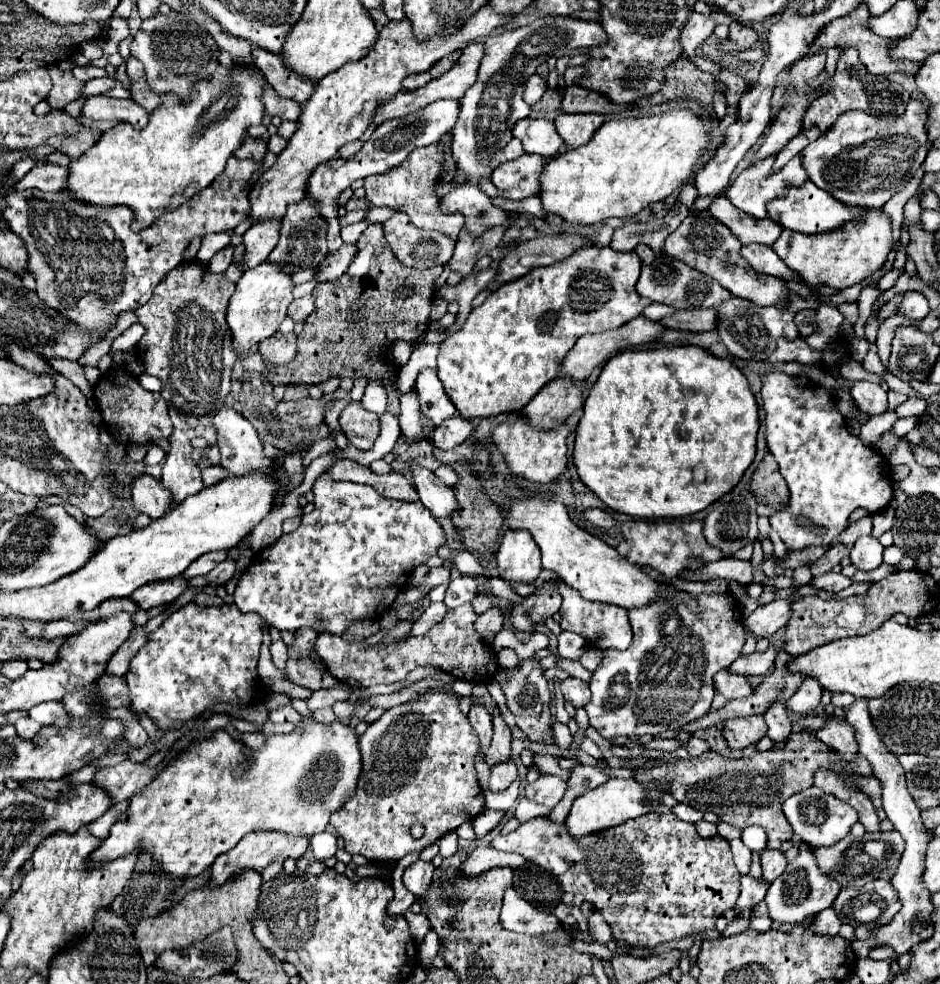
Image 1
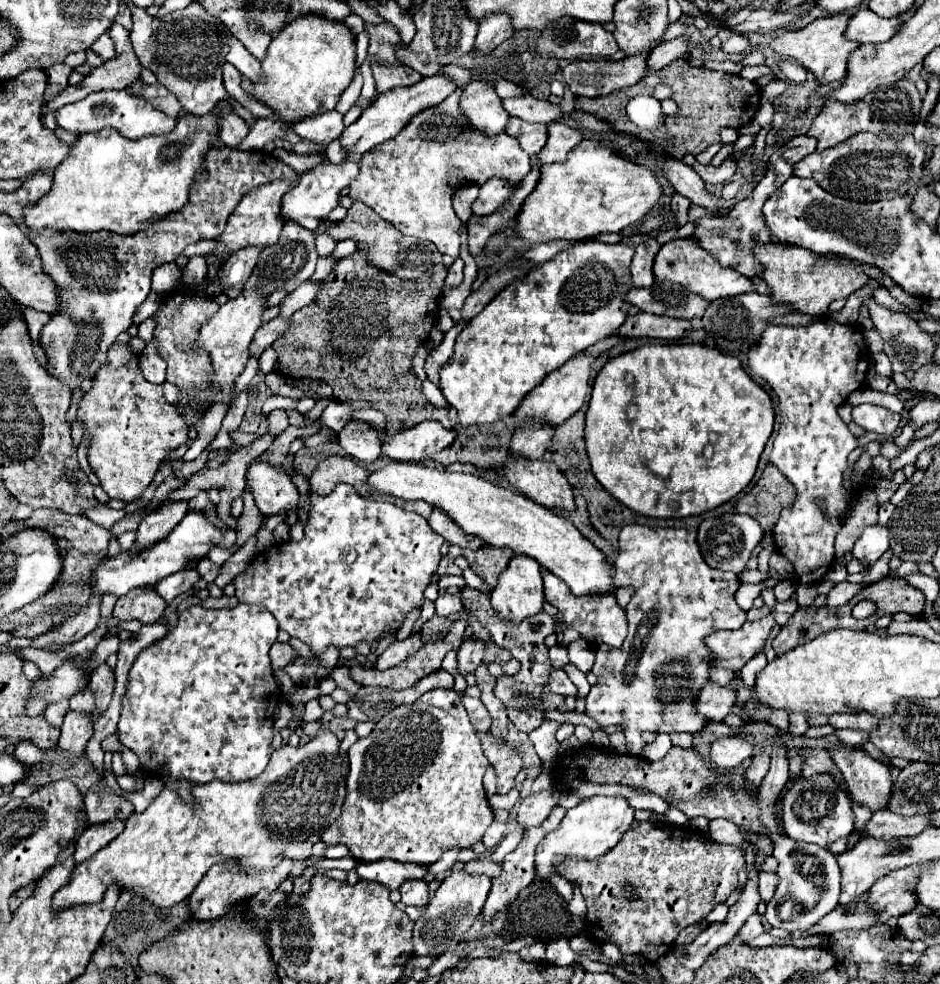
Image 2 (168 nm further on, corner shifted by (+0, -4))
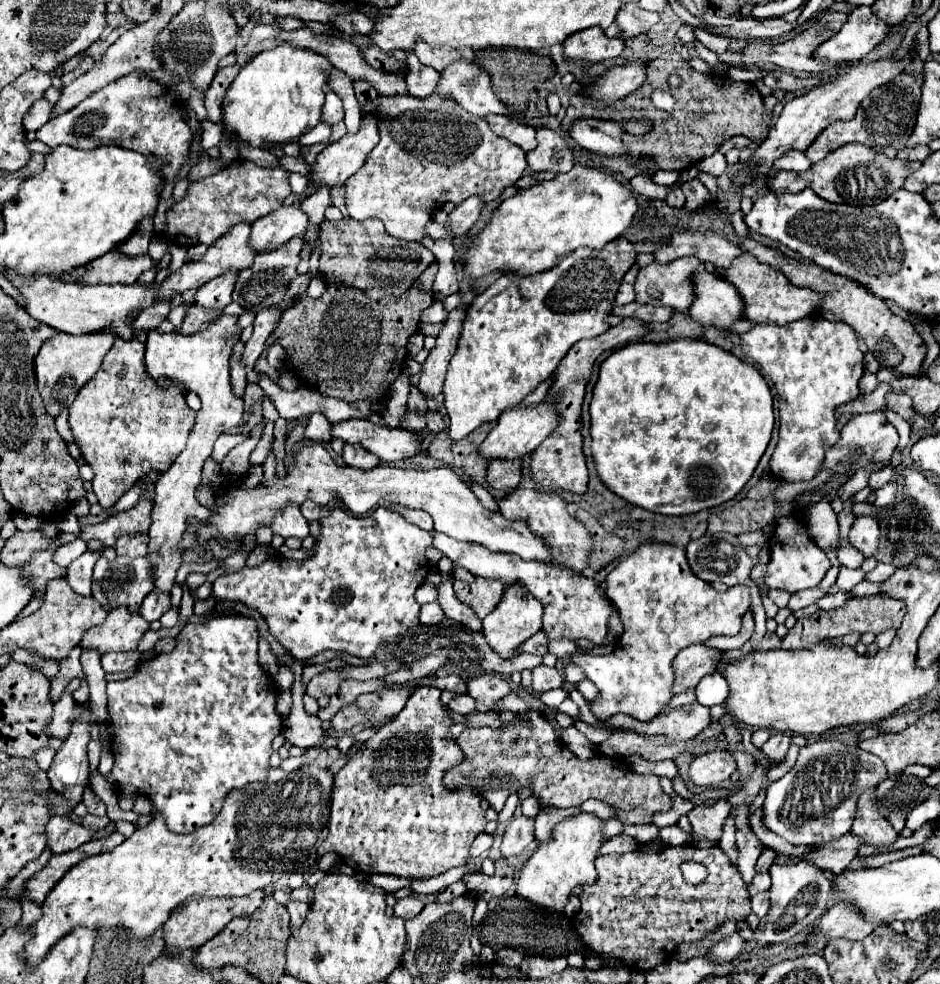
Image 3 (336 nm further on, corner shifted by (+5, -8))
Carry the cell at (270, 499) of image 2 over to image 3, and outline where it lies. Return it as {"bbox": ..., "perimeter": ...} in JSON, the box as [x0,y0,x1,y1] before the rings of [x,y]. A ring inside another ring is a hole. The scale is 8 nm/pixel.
{"bbox":[272,503,308,539],"perimeter":[[[294,503],[284,505],[284,509],[280,509],[274,519],[272,519],[272,531],[282,535],[282,537],[298,537],[304,539],[308,535],[308,521],[304,519],[304,515],[300,513],[300,507]]]}

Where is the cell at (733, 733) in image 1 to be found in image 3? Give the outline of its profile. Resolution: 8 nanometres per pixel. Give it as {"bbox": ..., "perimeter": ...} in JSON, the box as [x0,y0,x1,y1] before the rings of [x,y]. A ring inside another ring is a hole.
{"bbox":[688,749,736,787],"perimeter":[[[716,749],[706,755],[698,755],[688,771],[690,783],[696,787],[710,787],[720,781],[726,781],[736,769],[736,759],[726,749]]]}

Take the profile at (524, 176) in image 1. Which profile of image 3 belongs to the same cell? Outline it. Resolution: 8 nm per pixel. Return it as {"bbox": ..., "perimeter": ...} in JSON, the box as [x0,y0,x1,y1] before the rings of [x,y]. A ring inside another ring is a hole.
{"bbox":[446,197,484,237],"perimeter":[[[468,197],[466,201],[462,201],[460,205],[454,207],[454,211],[450,213],[450,221],[446,223],[448,229],[458,237],[470,231],[470,227],[478,221],[480,211],[484,207],[484,201],[480,197]]]}

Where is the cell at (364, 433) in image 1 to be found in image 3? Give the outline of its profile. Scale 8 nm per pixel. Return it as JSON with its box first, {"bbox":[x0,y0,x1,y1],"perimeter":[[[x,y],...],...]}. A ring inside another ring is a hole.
{"bbox":[342,443,380,469],"perimeter":[[[346,443],[344,445],[344,453],[342,453],[342,459],[346,465],[350,467],[358,467],[358,469],[372,469],[380,463],[380,459],[372,453],[368,453],[364,447],[360,445],[350,445]]]}

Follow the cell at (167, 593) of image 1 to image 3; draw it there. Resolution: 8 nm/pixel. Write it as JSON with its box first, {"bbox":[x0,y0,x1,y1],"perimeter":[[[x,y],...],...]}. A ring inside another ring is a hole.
{"bbox":[82,607,150,655],"perimeter":[[[116,607],[108,613],[102,625],[88,629],[82,637],[82,649],[96,649],[100,655],[110,651],[134,651],[138,641],[148,631],[150,623],[126,607]]]}

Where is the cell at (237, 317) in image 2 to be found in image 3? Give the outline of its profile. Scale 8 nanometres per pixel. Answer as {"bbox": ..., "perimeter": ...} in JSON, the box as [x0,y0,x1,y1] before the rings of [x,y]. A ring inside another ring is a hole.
{"bbox":[146,315,244,591],"perimeter":[[[220,315],[210,327],[194,333],[194,335],[182,335],[182,333],[160,333],[160,331],[150,331],[148,333],[148,341],[146,341],[146,371],[152,375],[152,379],[160,379],[160,377],[170,377],[170,379],[178,379],[180,383],[186,385],[188,391],[194,391],[200,401],[202,401],[202,409],[196,413],[196,423],[194,429],[188,437],[188,445],[186,449],[178,455],[178,459],[172,463],[172,467],[168,471],[164,471],[160,475],[160,479],[156,481],[156,509],[152,511],[152,529],[150,529],[150,545],[148,545],[148,553],[152,553],[152,549],[160,549],[160,557],[156,559],[156,587],[160,591],[170,591],[176,579],[176,571],[178,567],[184,563],[184,551],[178,549],[182,535],[186,531],[186,519],[188,517],[198,517],[200,521],[206,521],[210,517],[210,509],[206,509],[204,505],[198,503],[196,499],[196,487],[202,479],[202,465],[204,461],[210,457],[212,453],[212,445],[216,441],[216,437],[220,433],[230,431],[232,427],[240,425],[242,421],[242,413],[244,413],[244,401],[240,397],[236,397],[232,393],[232,383],[230,383],[230,355],[234,345],[240,341],[240,327],[238,327],[238,317],[236,315]]]}

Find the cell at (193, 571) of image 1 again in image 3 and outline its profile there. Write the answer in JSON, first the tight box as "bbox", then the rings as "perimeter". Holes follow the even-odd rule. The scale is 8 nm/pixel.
{"bbox":[140,587,170,623],"perimeter":[[[156,587],[146,595],[146,599],[140,607],[140,611],[144,613],[144,617],[150,623],[160,619],[168,609],[170,609],[170,593],[160,593]]]}

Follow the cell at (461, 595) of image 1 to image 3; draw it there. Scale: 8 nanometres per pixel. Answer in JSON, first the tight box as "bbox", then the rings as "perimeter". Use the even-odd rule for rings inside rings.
{"bbox":[420,601,446,625],"perimeter":[[[434,601],[434,603],[426,603],[426,605],[422,605],[422,609],[420,609],[420,623],[422,625],[436,625],[436,623],[440,623],[442,619],[444,619],[446,615],[444,615],[444,611],[440,609],[440,605]]]}

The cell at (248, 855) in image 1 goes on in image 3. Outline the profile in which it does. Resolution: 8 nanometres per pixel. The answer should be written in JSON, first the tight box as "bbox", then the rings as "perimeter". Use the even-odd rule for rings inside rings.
{"bbox":[164,889,266,955],"perimeter":[[[256,889],[246,897],[192,897],[182,907],[172,911],[168,921],[164,923],[164,939],[166,949],[172,955],[178,955],[184,949],[198,949],[216,933],[220,933],[234,917],[238,915],[252,915],[264,901],[266,891]]]}

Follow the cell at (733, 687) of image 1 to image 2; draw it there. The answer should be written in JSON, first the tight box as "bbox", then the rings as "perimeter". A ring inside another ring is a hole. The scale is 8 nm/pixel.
{"bbox":[695,683,737,723],"perimeter":[[[705,683],[705,687],[695,697],[695,707],[697,713],[703,715],[707,721],[721,723],[723,717],[735,705],[735,699],[737,699],[735,691],[721,687],[717,683]]]}

